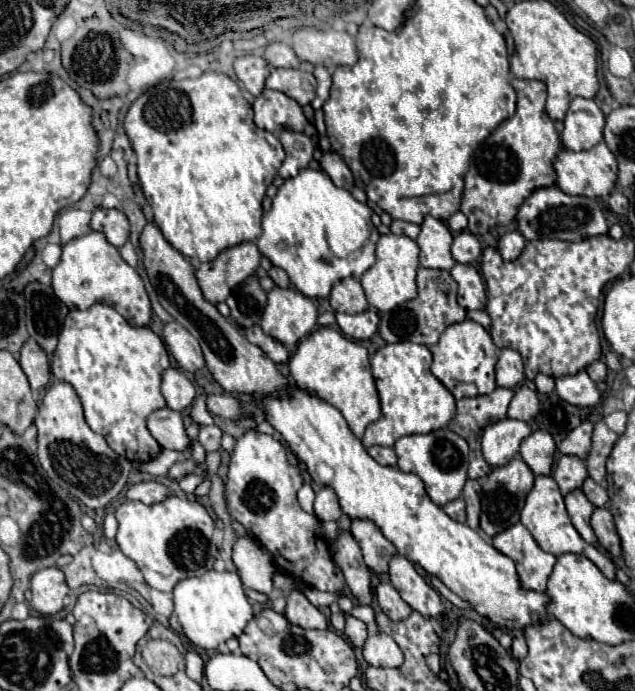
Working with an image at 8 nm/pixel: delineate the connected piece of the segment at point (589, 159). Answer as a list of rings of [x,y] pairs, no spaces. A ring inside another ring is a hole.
[[[600,142],[594,148],[584,150],[584,152],[562,150],[556,156],[554,168],[556,168],[556,174],[558,174],[556,186],[562,192],[570,194],[570,196],[586,196],[586,198],[608,196],[616,188],[616,182],[618,182],[618,162],[616,162],[616,156],[610,152],[610,148],[604,142]]]

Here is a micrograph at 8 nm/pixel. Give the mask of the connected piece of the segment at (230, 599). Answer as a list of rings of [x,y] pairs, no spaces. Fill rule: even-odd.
[[[208,570],[200,578],[188,578],[176,584],[174,592],[174,612],[170,616],[170,626],[174,632],[184,634],[194,646],[204,650],[216,650],[230,638],[240,636],[244,626],[252,620],[252,606],[244,594],[244,586],[236,572],[216,572]]]

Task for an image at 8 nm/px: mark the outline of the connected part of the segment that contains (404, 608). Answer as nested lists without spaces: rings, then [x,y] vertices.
[[[380,582],[376,588],[376,600],[382,608],[382,612],[390,618],[390,620],[404,620],[412,614],[412,608],[408,608],[408,604],[404,604],[404,600],[400,598],[400,594],[396,592],[396,588],[390,582]]]

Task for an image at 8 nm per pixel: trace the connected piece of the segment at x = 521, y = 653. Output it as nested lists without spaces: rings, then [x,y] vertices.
[[[514,632],[514,642],[512,642],[512,656],[514,656],[516,660],[522,660],[526,654],[528,654],[528,646],[526,646],[526,640],[524,640],[522,632]]]

